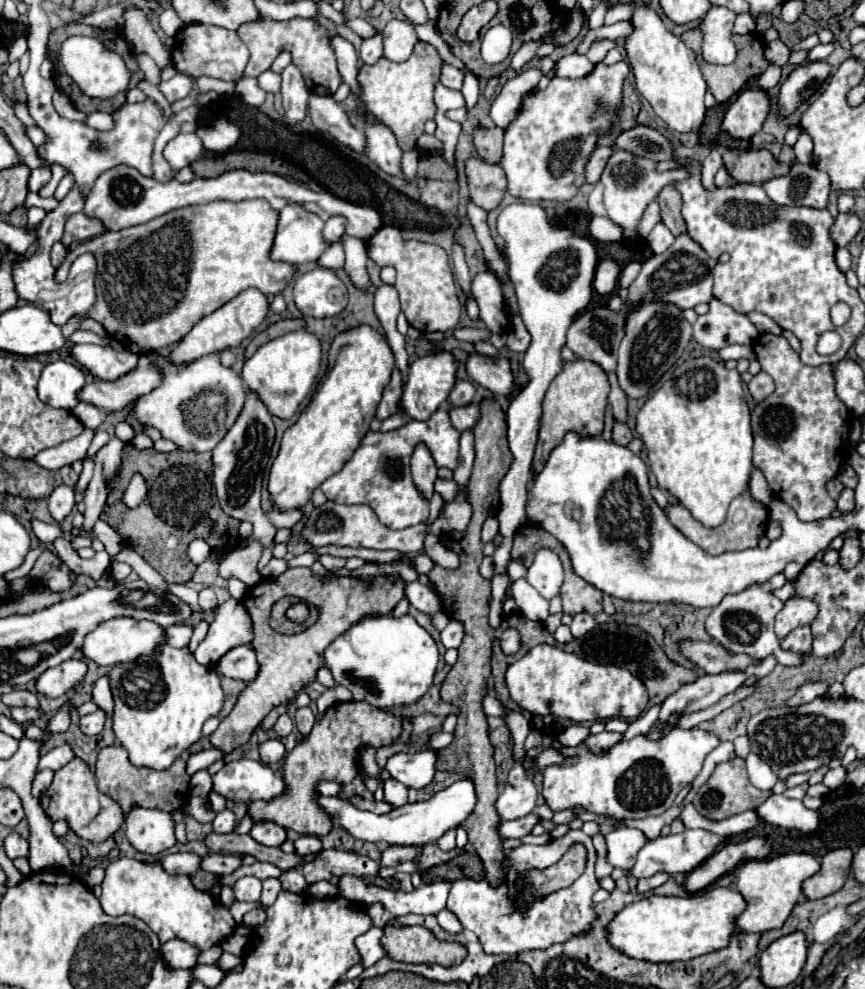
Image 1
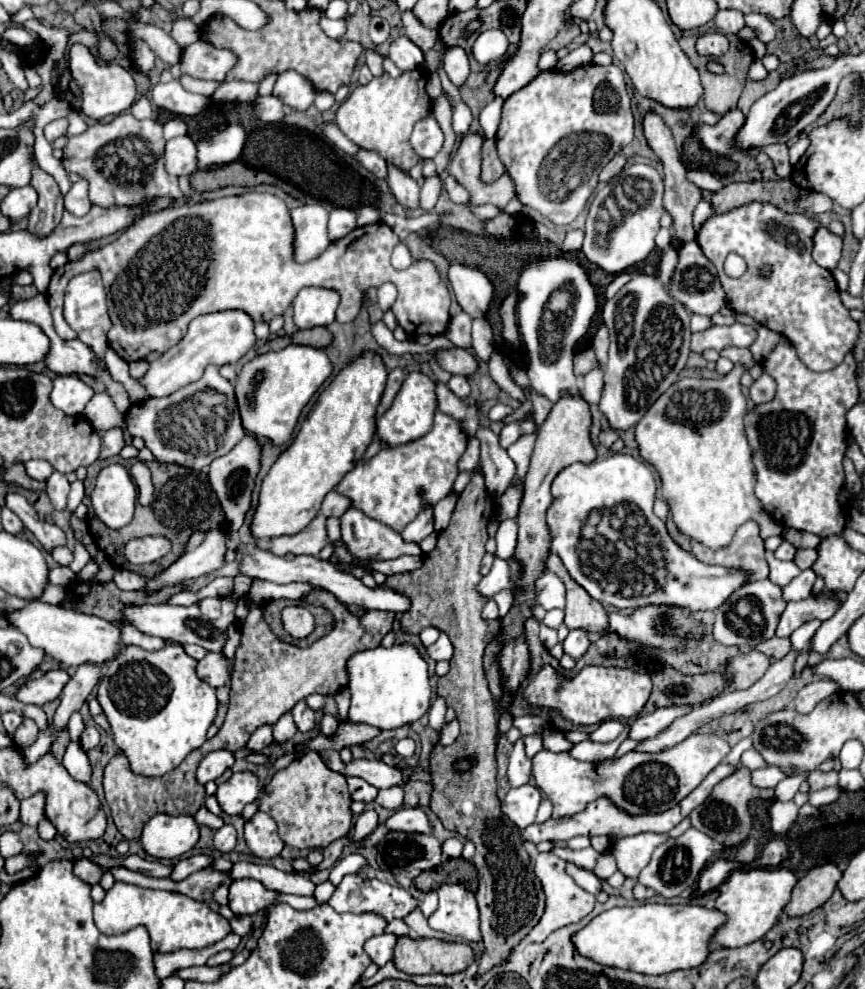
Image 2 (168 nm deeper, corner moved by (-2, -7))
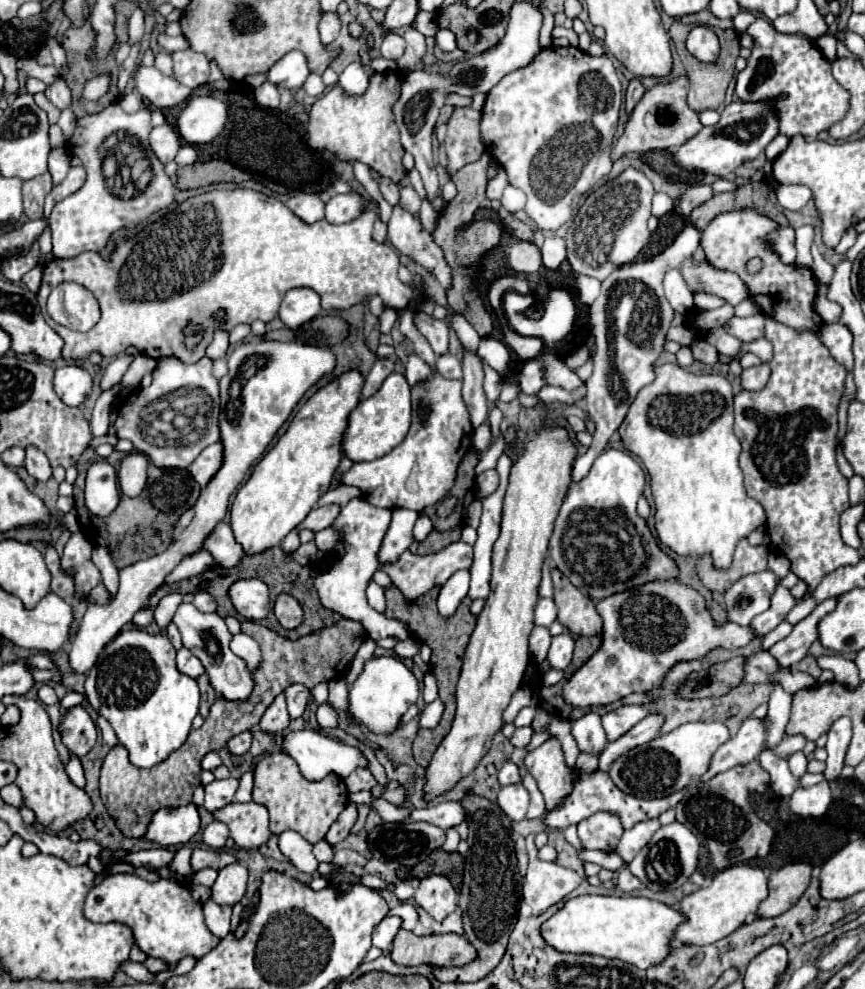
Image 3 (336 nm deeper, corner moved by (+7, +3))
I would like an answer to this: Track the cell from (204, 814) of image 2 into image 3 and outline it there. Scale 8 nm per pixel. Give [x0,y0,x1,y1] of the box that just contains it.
[213,802,271,850]

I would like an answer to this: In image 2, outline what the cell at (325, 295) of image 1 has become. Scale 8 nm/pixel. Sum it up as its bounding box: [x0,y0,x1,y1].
[292,288,340,328]

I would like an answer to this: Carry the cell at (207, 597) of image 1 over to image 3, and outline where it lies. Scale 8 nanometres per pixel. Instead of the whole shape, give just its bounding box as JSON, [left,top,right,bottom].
[193,592,217,612]

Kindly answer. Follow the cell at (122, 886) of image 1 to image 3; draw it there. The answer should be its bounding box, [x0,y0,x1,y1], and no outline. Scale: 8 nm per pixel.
[83,874,219,968]

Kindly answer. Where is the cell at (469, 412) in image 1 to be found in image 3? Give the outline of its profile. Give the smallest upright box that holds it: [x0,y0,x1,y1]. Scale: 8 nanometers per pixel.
[405,354,433,386]

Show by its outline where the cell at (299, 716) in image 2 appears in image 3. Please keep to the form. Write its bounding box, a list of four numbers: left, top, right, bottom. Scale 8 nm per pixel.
[285,684,309,718]

